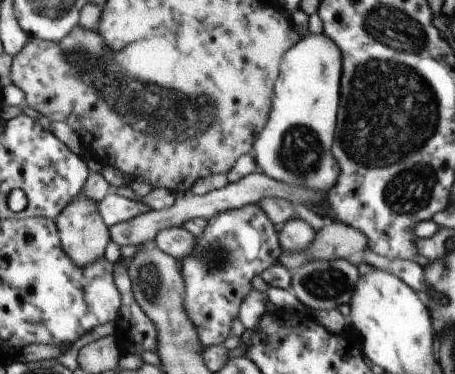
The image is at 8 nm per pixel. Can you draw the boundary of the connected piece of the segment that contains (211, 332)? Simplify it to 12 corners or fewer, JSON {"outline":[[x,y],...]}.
{"outline":[[258,204],[208,220],[180,262],[203,349],[282,254]]}

